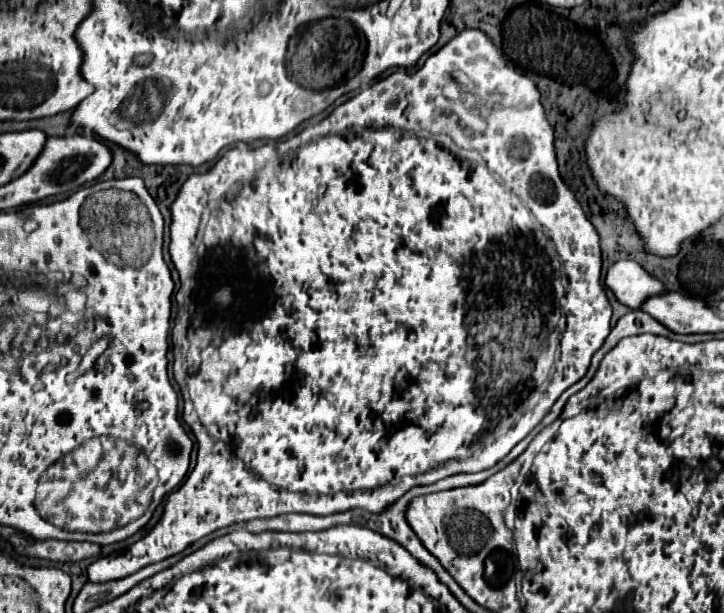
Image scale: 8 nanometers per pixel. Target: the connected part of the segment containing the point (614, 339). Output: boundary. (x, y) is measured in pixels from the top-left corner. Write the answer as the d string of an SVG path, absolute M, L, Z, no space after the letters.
M633 310L629 314L625 314L623 318L619 318L619 322L613 326L611 334L607 336L605 344L595 352L593 360L591 360L591 368L599 364L599 360L625 336L633 336L633 334L659 334L671 340L679 340L679 342L697 342L697 334L675 334L669 328L665 328L663 324L659 324L655 318L651 318L647 312L641 310Z

